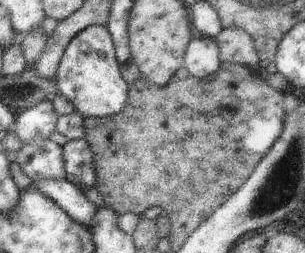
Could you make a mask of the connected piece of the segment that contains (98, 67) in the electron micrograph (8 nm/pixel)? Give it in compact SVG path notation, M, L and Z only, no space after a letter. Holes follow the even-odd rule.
M90 25L79 32L66 47L57 73L57 89L84 118L106 118L122 112L126 104L129 84L122 78L115 46L107 27ZM80 45L90 45L87 53L80 52Z

